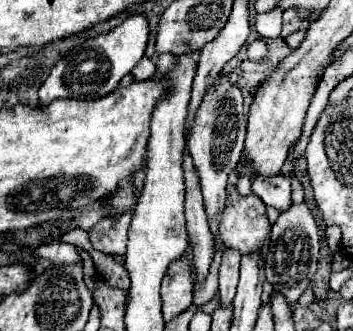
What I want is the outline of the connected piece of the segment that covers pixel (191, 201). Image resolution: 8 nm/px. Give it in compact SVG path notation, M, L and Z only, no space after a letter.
M188 153L184 155L184 177L186 177L186 221L188 221L188 233L192 237L192 247L194 247L196 283L200 283L208 275L208 267L214 255L214 241L208 227L206 209L202 205L198 175L196 175L192 157Z

